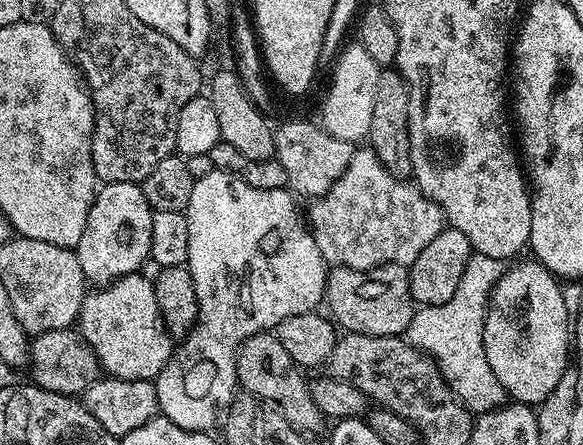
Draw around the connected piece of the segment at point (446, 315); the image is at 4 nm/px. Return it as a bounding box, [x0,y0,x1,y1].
[406,254,506,413]

